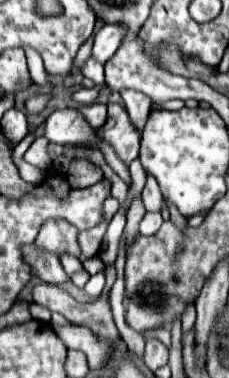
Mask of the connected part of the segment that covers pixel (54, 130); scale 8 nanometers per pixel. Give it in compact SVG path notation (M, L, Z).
M75 108L55 110L45 122L45 136L55 144L77 144L93 138L93 128Z

